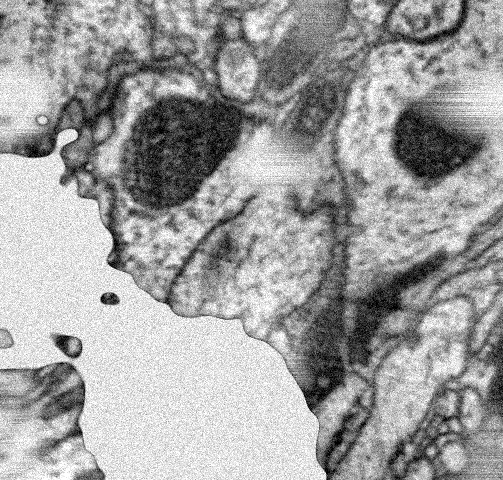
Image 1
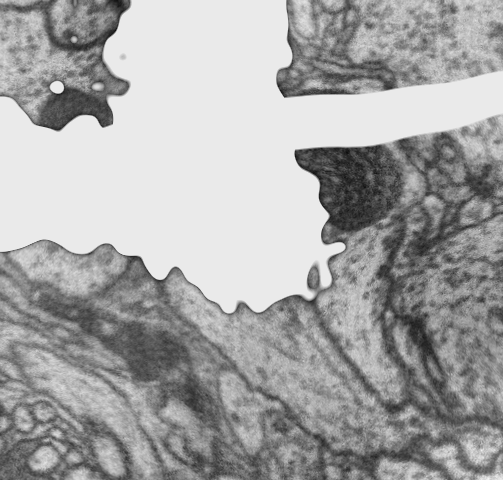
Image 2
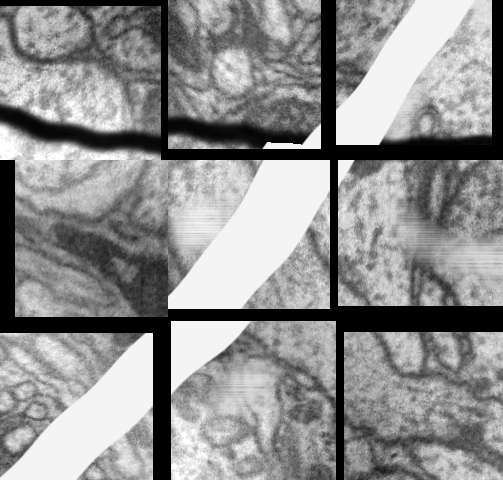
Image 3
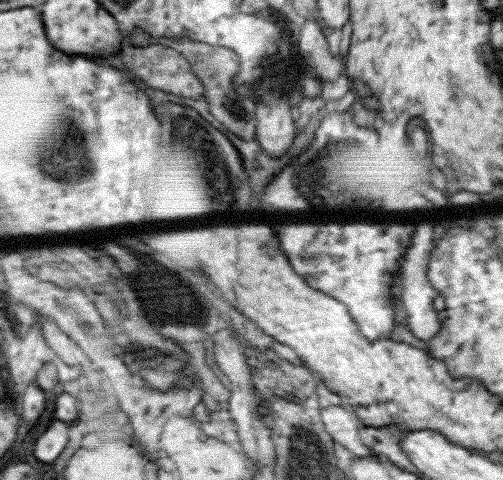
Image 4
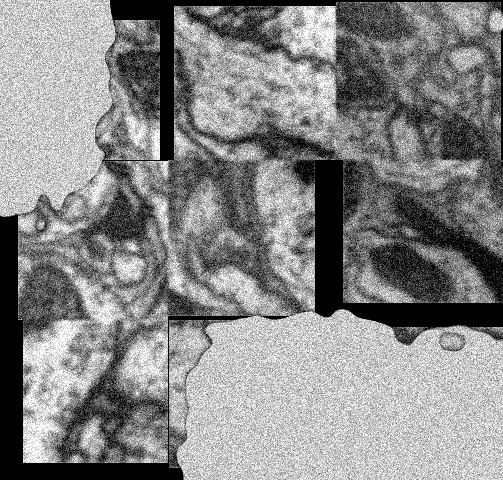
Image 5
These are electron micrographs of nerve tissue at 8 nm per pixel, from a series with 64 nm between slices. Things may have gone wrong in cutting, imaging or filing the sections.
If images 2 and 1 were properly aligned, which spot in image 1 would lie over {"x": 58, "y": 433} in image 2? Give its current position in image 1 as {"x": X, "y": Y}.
{"x": 440, "y": 426}

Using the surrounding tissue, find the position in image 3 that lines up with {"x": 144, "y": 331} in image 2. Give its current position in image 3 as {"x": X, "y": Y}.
{"x": 148, "y": 277}

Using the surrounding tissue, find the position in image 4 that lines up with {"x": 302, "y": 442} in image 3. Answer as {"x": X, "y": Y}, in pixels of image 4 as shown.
{"x": 286, "y": 411}

